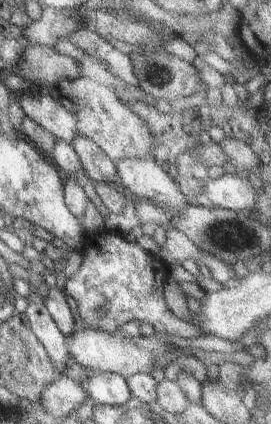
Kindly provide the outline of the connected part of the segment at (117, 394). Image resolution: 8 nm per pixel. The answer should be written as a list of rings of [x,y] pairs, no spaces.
[[[111,372],[91,373],[81,385],[95,405],[116,406],[132,397],[125,378]]]

